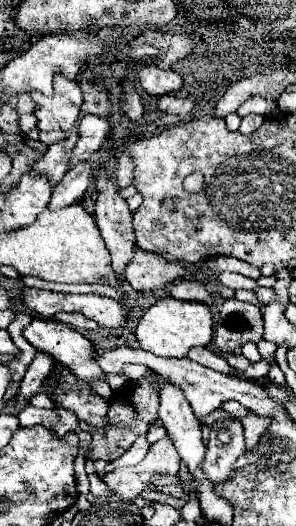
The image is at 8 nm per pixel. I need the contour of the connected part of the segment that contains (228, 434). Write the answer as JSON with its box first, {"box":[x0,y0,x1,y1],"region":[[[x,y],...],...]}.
{"box":[201,420,247,484],"region":[[[219,420],[215,426],[211,426],[211,438],[207,442],[205,460],[201,468],[205,468],[205,476],[209,476],[213,484],[219,484],[229,478],[229,474],[237,468],[233,464],[245,452],[247,448],[241,422]]]}

